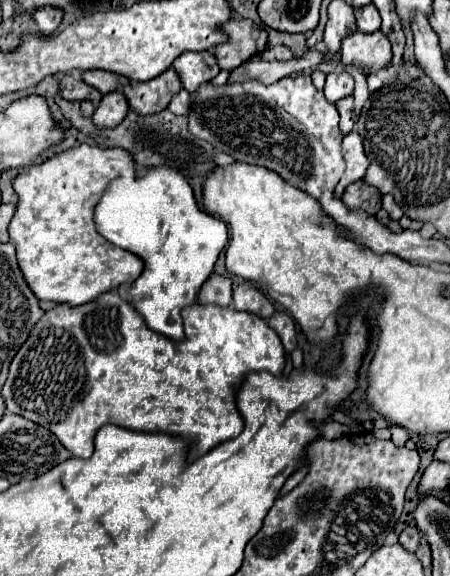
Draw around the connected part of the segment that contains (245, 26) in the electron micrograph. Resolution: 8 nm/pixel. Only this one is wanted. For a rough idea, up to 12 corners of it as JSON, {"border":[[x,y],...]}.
{"border":[[251,20],[225,24],[229,42],[215,46],[221,70],[233,70],[269,46]]}

